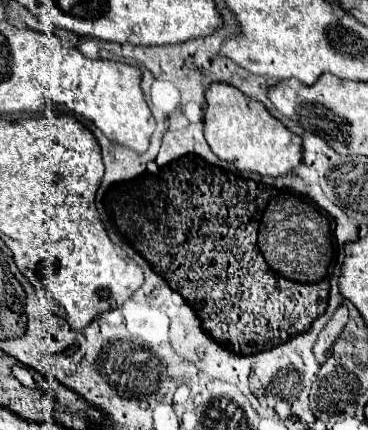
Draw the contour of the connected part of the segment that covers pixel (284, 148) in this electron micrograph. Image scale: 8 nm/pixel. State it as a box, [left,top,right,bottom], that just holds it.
[204,81,302,177]

